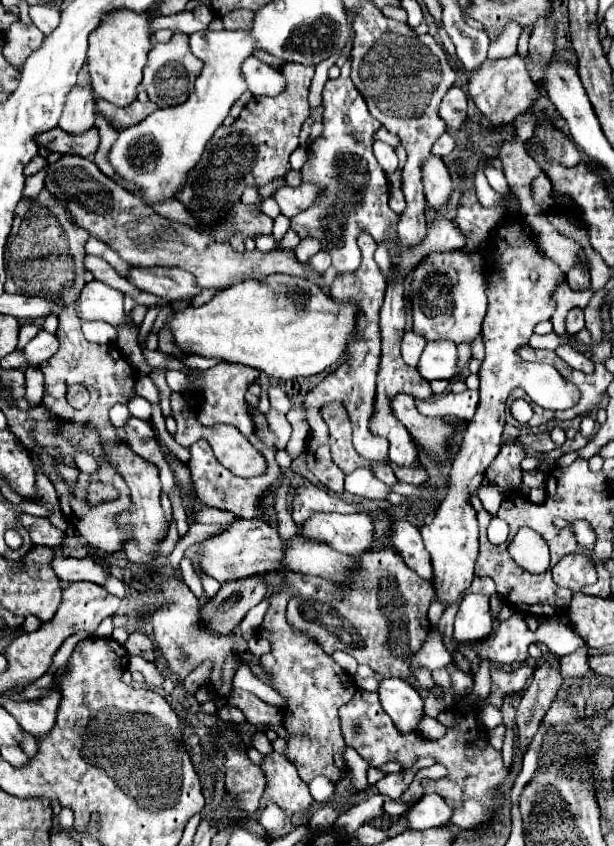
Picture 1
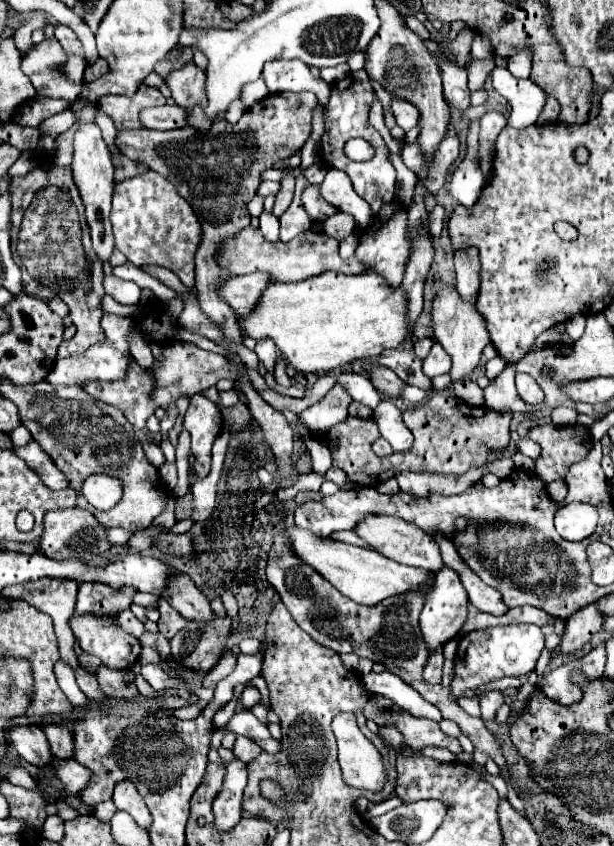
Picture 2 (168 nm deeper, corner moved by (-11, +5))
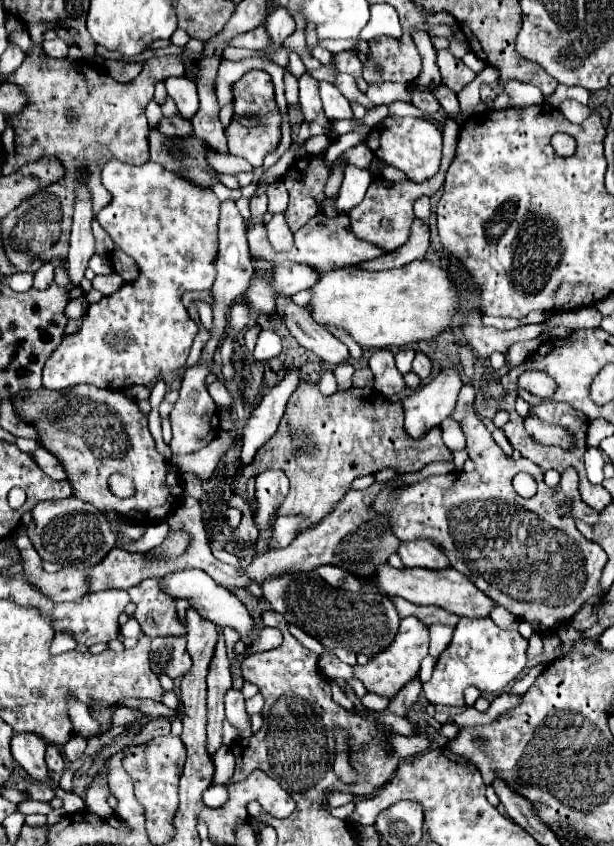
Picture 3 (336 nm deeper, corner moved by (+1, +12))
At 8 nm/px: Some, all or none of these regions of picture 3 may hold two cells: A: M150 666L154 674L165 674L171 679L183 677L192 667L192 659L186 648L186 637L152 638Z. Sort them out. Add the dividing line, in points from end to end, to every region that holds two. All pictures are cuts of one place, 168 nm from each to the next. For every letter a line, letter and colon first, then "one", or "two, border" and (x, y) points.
A: one

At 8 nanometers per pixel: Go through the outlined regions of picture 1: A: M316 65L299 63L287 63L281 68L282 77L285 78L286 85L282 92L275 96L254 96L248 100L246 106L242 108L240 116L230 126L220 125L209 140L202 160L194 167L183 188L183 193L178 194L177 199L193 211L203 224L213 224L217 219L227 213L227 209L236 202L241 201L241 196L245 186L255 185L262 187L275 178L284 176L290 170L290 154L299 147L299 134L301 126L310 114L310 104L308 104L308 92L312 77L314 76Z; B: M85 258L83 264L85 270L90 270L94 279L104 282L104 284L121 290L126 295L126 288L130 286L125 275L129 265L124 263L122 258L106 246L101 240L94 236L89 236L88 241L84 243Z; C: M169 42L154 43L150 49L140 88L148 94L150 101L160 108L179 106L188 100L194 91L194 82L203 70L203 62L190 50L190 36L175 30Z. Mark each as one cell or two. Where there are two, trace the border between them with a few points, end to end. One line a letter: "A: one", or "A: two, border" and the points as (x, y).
A: one
B: two, border (85, 255), (90, 254), (103, 258), (124, 277)
C: one

